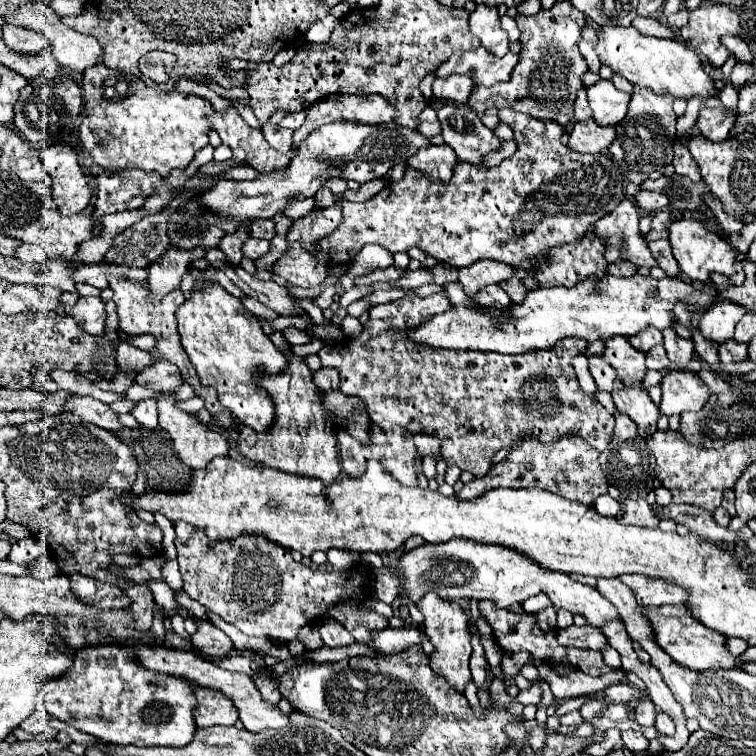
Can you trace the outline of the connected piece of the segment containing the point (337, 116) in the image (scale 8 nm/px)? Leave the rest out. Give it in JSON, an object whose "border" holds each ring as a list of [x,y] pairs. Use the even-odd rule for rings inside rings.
{"border":[[[334,94],[330,98],[324,98],[320,102],[316,102],[316,106],[306,110],[306,122],[302,124],[300,130],[294,132],[294,146],[292,150],[296,150],[296,146],[316,128],[328,124],[328,122],[336,122],[336,120],[356,120],[356,122],[364,122],[364,124],[384,124],[394,120],[396,114],[396,106],[394,102],[390,102],[388,98],[380,96],[380,94]]]}

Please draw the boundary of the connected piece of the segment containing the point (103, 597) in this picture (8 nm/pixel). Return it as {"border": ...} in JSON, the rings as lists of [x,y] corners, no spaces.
{"border":[[[74,574],[72,578],[72,592],[78,598],[84,598],[84,602],[96,602],[98,606],[116,606],[116,608],[126,608],[130,604],[130,598],[116,586],[104,584],[96,578],[90,576],[80,576]]]}

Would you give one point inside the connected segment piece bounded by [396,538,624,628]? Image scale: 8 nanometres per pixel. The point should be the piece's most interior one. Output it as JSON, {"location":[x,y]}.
{"location":[460,568]}

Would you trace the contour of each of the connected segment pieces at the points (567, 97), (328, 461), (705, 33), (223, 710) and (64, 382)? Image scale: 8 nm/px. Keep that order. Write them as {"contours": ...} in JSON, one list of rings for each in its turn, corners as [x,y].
{"contours":[[[[570,2],[554,4],[548,10],[540,10],[534,16],[516,16],[520,28],[520,54],[518,64],[512,70],[508,82],[494,84],[490,88],[474,86],[468,98],[468,106],[478,114],[484,114],[490,108],[502,110],[510,108],[514,112],[528,114],[538,120],[554,120],[562,128],[572,124],[574,118],[574,100],[578,90],[584,88],[582,76],[588,70],[584,58],[580,58],[578,42],[582,28],[588,24],[584,14],[576,10]]],[[[288,356],[288,366],[284,368],[284,372],[262,376],[262,378],[258,378],[258,382],[260,382],[260,386],[264,386],[272,394],[272,400],[276,402],[276,422],[272,424],[272,430],[268,430],[266,434],[256,434],[254,430],[240,428],[238,440],[236,440],[238,452],[256,466],[266,466],[266,468],[274,468],[274,470],[296,474],[296,476],[306,476],[306,478],[318,478],[318,480],[324,482],[324,486],[334,484],[340,478],[340,472],[342,472],[338,448],[336,448],[338,440],[336,440],[336,432],[334,432],[332,424],[328,422],[328,412],[320,404],[322,392],[314,386],[312,372],[304,364],[304,358]]],[[[702,2],[696,10],[688,10],[688,24],[678,30],[680,40],[714,68],[720,68],[730,58],[730,52],[720,44],[720,36],[724,34],[742,34],[740,12],[712,2]]],[[[194,688],[194,696],[196,696],[196,706],[194,706],[196,728],[214,726],[214,724],[222,724],[222,726],[236,724],[236,720],[238,720],[236,708],[218,690]]],[[[52,370],[50,374],[54,378],[54,382],[66,390],[68,394],[80,394],[80,396],[92,396],[104,404],[112,404],[116,400],[122,400],[124,396],[122,394],[116,394],[116,392],[106,392],[102,390],[96,382],[80,376],[80,374],[72,374],[72,372],[66,372],[66,370]]]]}

